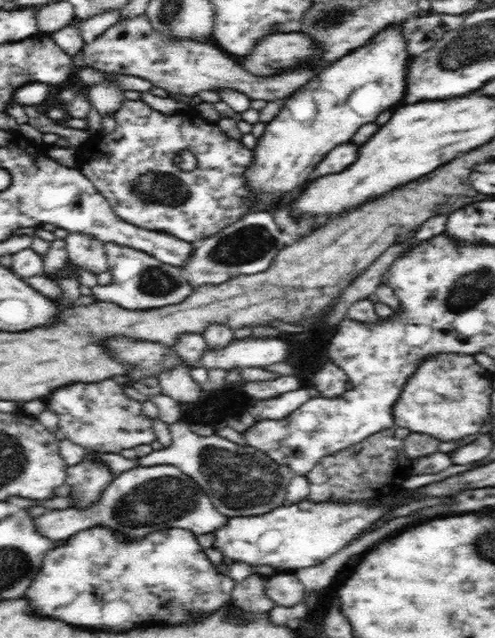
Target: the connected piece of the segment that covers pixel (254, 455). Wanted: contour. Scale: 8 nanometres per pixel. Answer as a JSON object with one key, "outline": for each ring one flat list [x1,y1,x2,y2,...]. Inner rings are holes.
{"outline":[[172,424,170,434,172,446,155,450,138,459,137,467,171,464,179,468,204,490,216,510,229,518,266,514,283,505,286,488,295,477,288,466,273,462,264,451,256,450,250,445,235,445,216,434,198,436,190,432,186,424]]}

